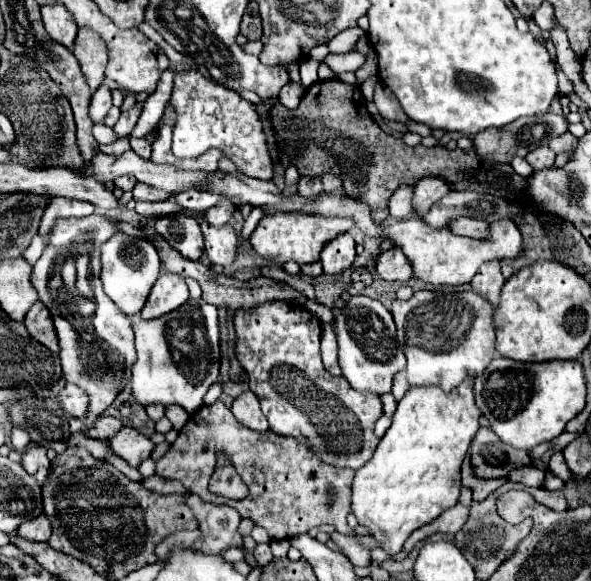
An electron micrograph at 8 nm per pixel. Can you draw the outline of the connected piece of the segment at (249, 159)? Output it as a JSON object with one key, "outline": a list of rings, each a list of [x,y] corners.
{"outline":[[[197,68],[175,72],[169,104],[175,110],[173,154],[177,158],[197,158],[209,148],[219,148],[239,172],[261,180],[269,180],[273,176],[273,160],[255,104],[241,98],[237,92],[225,90]]]}

